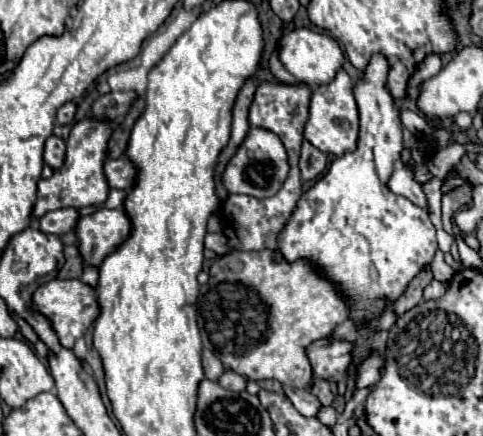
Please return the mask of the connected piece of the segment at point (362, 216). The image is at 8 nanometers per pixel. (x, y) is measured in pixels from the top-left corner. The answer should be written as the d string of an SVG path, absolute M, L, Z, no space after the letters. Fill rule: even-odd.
M374 55L362 75L362 81L354 89L360 111L360 139L356 151L336 157L332 161L328 173L318 179L310 191L302 195L296 211L292 213L278 239L278 249L288 263L304 259L324 279L336 285L336 291L348 305L348 319L358 325L380 317L388 309L388 305L402 297L410 281L432 261L438 249L436 229L430 221L428 211L416 207L402 195L394 195L386 187L386 181L392 175L394 163L398 161L402 151L400 117L394 99L386 89L386 73L388 65L384 57Z

